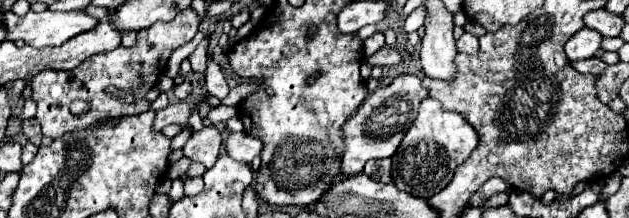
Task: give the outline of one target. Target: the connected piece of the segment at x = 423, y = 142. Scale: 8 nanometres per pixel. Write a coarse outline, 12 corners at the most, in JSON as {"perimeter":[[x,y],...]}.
{"perimeter":[[427,96],[391,158],[403,192],[431,198],[479,138]]}

